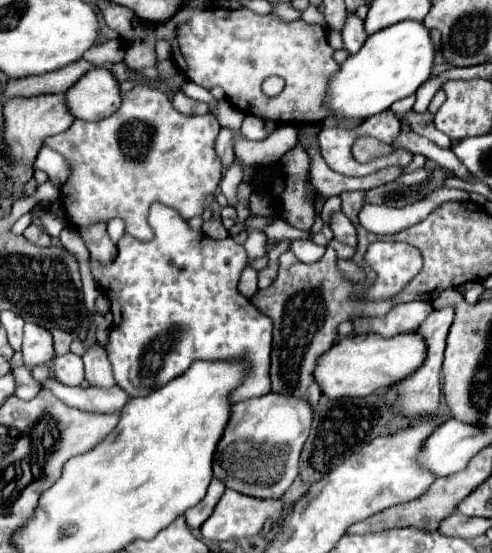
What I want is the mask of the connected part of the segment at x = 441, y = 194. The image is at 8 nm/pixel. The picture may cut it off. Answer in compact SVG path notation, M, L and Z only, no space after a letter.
M442 187L436 195L420 200L406 207L386 207L386 205L364 205L358 219L360 225L372 233L396 233L410 225L416 225L420 219L425 219L436 207L446 201L468 201L470 193L460 189Z

